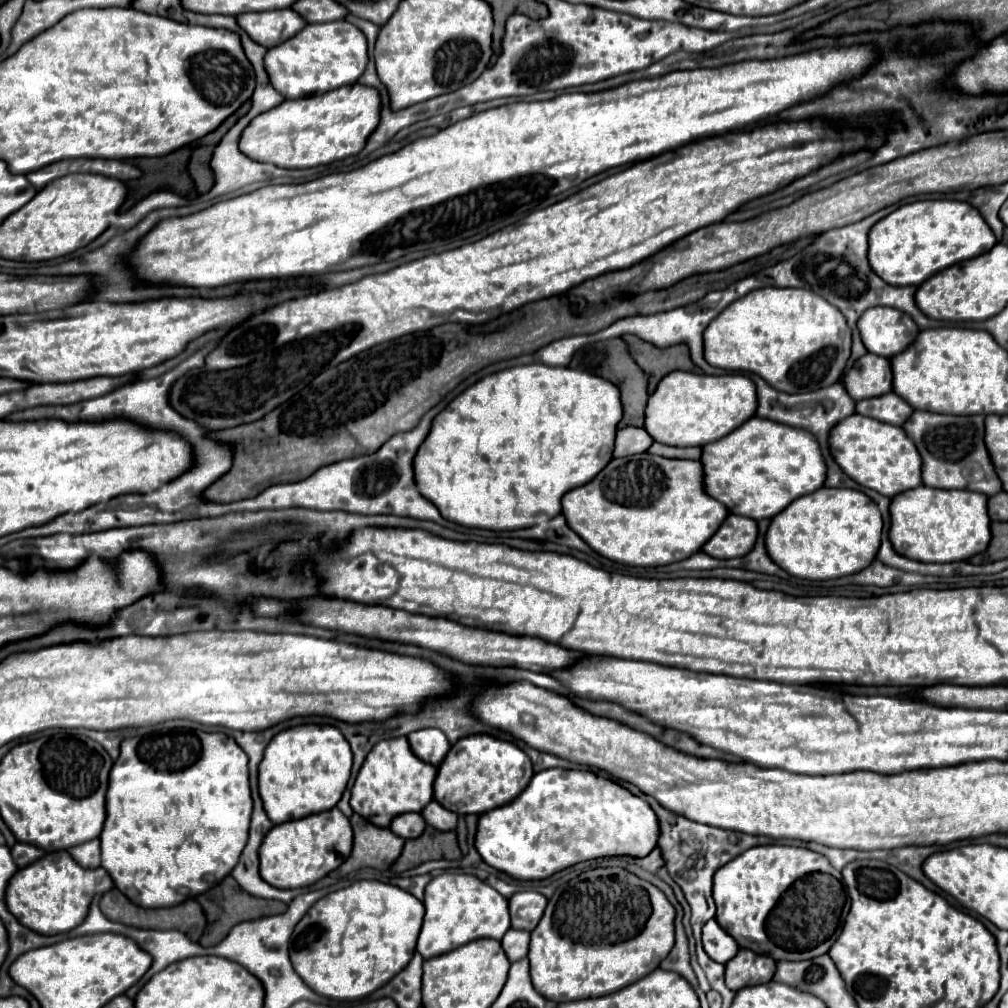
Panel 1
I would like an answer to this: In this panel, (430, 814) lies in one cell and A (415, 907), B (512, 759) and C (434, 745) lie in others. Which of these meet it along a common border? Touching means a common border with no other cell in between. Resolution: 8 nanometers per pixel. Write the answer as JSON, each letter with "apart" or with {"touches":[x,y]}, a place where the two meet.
{"A":"apart","B":{"touches":[444,806]},"C":"apart"}

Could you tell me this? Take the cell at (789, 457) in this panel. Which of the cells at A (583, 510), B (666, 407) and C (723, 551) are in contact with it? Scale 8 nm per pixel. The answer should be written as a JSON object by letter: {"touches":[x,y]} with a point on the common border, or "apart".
{"A":{"touches":[708,493]},"B":{"touches":[730,432]},"C":{"touches":[743,516]}}

